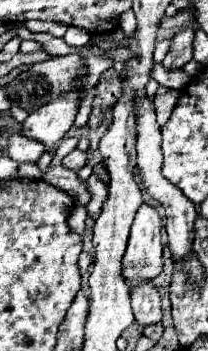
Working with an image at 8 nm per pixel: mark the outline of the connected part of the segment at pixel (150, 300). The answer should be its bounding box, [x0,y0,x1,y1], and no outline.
[131,282,161,326]

